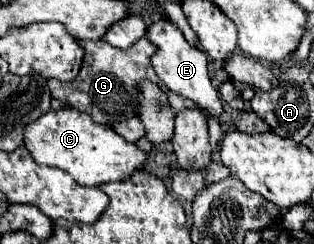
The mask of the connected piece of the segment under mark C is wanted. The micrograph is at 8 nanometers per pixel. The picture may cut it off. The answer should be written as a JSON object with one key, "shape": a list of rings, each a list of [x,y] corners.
{"shape":[[[73,107],[49,111],[37,121],[25,127],[25,147],[39,165],[63,169],[83,187],[99,187],[111,181],[125,181],[139,171],[147,159],[147,153],[137,145],[127,143],[113,129],[105,129],[91,121],[87,113],[79,113]]]}

